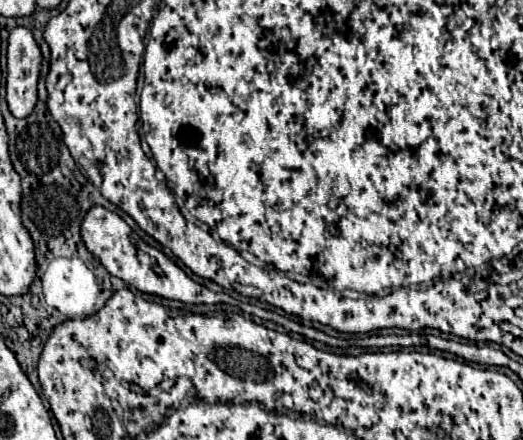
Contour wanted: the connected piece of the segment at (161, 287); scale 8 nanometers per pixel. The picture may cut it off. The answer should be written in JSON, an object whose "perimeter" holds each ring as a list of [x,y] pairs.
{"perimeter":[[[93,207],[93,209],[89,209],[89,213],[85,215],[85,221],[81,225],[81,237],[83,237],[83,243],[87,245],[87,249],[95,257],[101,259],[103,267],[111,275],[123,279],[125,283],[129,283],[131,287],[139,289],[141,293],[157,295],[157,297],[163,297],[163,299],[175,299],[175,301],[183,301],[183,303],[227,303],[227,305],[235,305],[235,307],[239,307],[245,313],[257,315],[261,319],[275,321],[275,323],[283,325],[287,331],[301,333],[307,339],[315,339],[315,341],[321,341],[321,343],[327,343],[327,345],[339,345],[339,339],[335,339],[331,335],[325,335],[325,333],[321,333],[317,329],[311,329],[311,327],[305,327],[305,325],[289,321],[287,317],[277,315],[275,311],[267,311],[267,309],[261,309],[261,307],[255,307],[255,305],[239,303],[233,297],[229,297],[227,293],[209,291],[207,287],[203,287],[197,281],[193,281],[191,277],[187,277],[187,273],[181,267],[177,267],[163,251],[147,245],[117,213],[107,211],[105,207]]]}

